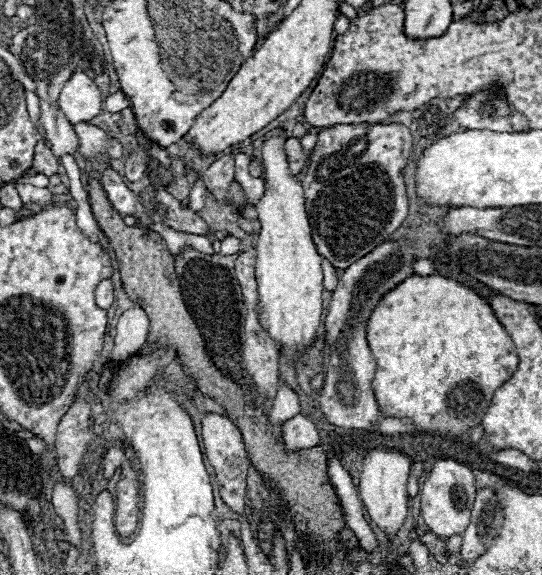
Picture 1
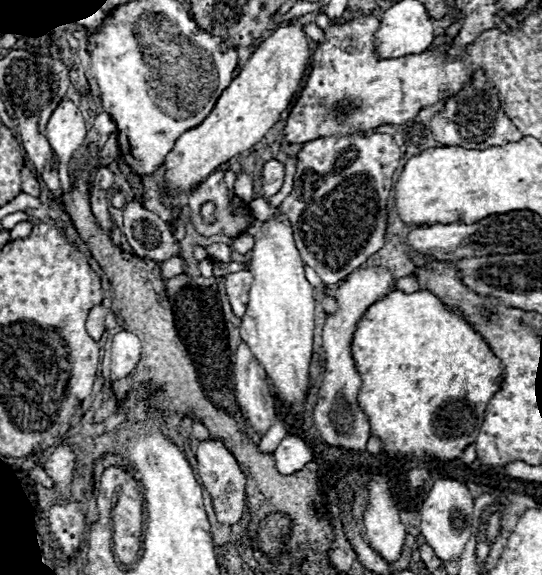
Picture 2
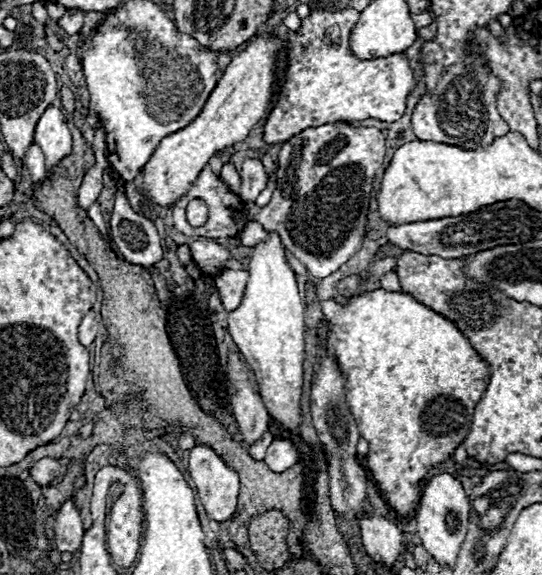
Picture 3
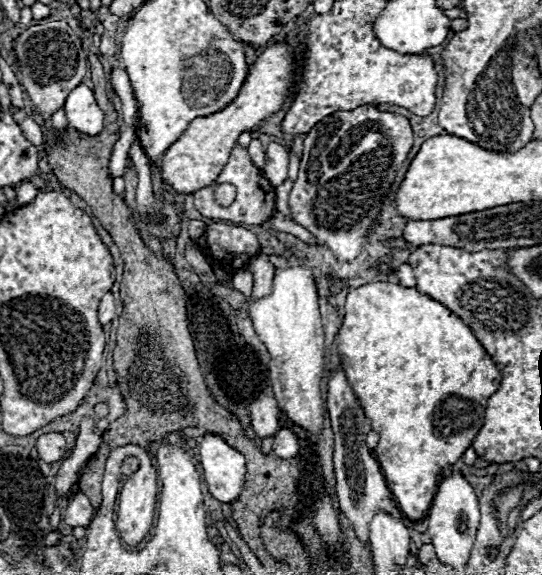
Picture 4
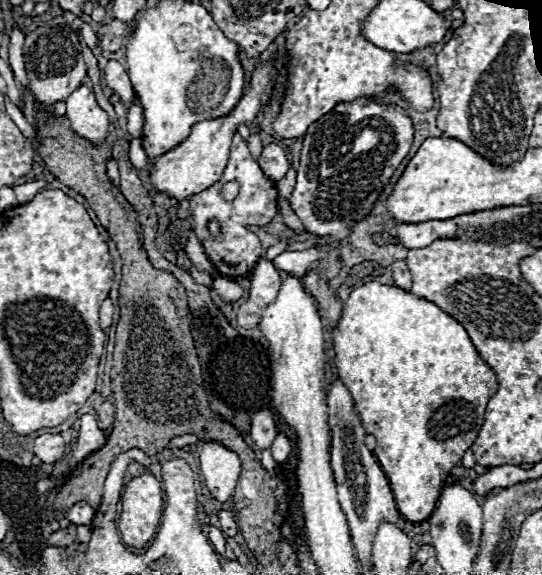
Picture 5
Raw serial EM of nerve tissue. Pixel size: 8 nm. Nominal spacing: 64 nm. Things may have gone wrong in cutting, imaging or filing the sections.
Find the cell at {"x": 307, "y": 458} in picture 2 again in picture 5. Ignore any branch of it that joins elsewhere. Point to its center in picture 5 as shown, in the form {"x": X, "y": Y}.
{"x": 282, "y": 448}

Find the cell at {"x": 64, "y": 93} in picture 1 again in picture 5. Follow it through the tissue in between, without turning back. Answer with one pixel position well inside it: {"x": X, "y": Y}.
{"x": 88, "y": 119}

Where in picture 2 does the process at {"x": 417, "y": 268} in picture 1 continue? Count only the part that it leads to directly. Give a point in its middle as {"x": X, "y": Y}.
{"x": 408, "y": 285}

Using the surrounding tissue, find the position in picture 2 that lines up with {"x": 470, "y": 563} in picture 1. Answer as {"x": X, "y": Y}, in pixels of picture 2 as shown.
{"x": 469, "y": 574}

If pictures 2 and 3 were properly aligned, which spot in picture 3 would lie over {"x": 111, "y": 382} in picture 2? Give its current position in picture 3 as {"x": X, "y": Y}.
{"x": 102, "y": 383}

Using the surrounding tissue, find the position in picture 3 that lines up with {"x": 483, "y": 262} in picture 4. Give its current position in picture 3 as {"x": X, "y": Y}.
{"x": 461, "y": 267}

